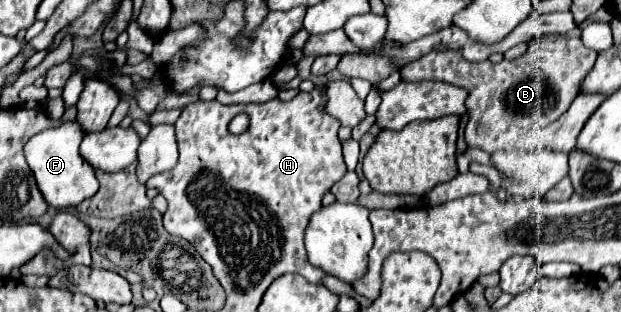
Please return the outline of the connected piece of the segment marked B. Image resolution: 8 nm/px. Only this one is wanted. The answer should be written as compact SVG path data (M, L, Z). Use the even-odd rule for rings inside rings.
M548 35L542 39L532 39L528 43L528 51L512 61L500 61L500 63L474 63L464 57L460 57L460 51L430 51L428 55L422 55L420 59L414 59L412 63L406 63L400 69L400 75L404 81L418 83L418 81L446 81L450 85L464 87L468 91L466 109L470 111L470 121L464 129L464 139L468 147L478 147L488 153L500 151L506 145L512 145L522 133L528 129L546 127L552 121L556 121L572 103L572 99L578 95L578 83L586 77L586 73L594 67L598 53L584 47L580 37L556 37Z

